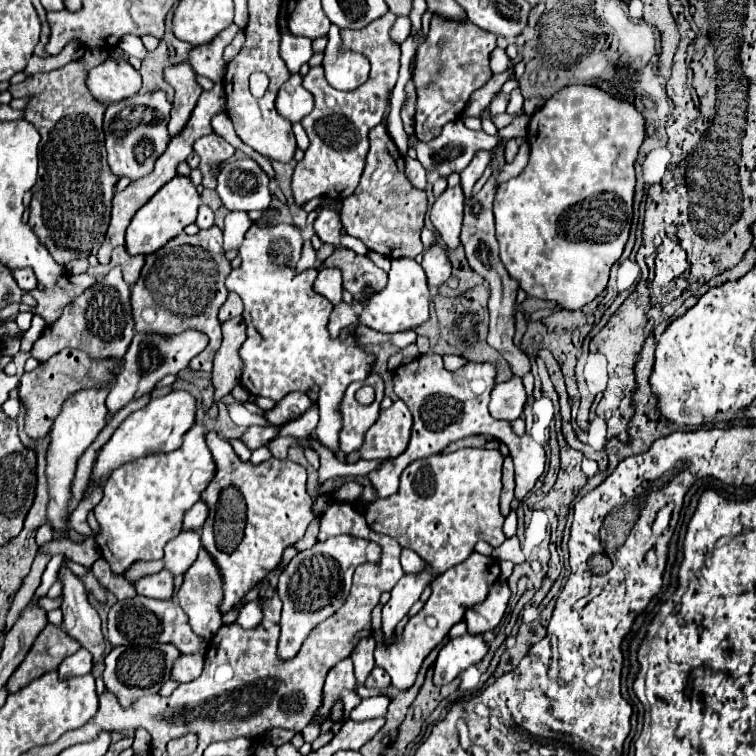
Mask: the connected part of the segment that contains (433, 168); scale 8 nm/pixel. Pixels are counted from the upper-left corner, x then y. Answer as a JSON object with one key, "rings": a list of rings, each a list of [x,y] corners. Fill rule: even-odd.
{"rings":[[[461,120],[445,124],[443,132],[431,142],[419,142],[419,140],[411,142],[411,148],[417,150],[417,160],[425,166],[427,172],[435,172],[437,176],[449,176],[453,172],[465,170],[467,164],[471,162],[471,158],[475,156],[475,152],[479,152],[479,150],[493,150],[495,146],[497,146],[497,138],[495,136],[489,136],[483,130],[473,132]]]}

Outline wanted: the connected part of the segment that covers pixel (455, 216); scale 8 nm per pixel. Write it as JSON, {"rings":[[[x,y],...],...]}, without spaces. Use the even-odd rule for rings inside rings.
{"rings":[[[447,186],[447,190],[435,200],[435,204],[431,206],[429,218],[435,226],[435,230],[439,232],[439,236],[443,238],[443,242],[447,244],[449,250],[459,246],[459,232],[461,232],[461,220],[463,220],[463,204],[465,196],[461,186]]]}

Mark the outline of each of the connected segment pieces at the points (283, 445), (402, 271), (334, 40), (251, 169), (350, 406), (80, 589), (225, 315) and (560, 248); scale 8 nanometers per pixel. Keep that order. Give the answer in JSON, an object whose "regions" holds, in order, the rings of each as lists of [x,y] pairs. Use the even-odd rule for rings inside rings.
{"regions":[[[[275,438],[275,440],[271,440],[271,442],[267,444],[267,448],[271,450],[273,458],[283,460],[283,458],[287,458],[287,448],[289,448],[293,442],[295,442],[293,438]]],[[[399,258],[391,260],[391,270],[389,270],[389,286],[385,286],[381,292],[377,292],[369,304],[361,310],[357,324],[367,326],[371,330],[389,330],[385,334],[393,332],[403,332],[409,328],[415,328],[428,320],[429,314],[429,288],[427,277],[423,268],[411,260],[411,258]]],[[[331,26],[327,34],[323,56],[321,66],[325,70],[325,78],[337,90],[355,90],[369,76],[369,62],[365,58],[343,58],[341,32],[337,26]]],[[[243,158],[243,160],[229,160],[221,166],[219,178],[217,178],[217,194],[223,202],[223,206],[227,210],[267,210],[269,202],[271,202],[271,194],[269,194],[269,178],[265,176],[265,172],[259,168],[259,164],[251,158]]],[[[371,372],[363,382],[349,384],[349,388],[347,388],[347,392],[345,392],[345,396],[343,396],[341,404],[339,404],[339,412],[343,416],[341,418],[343,426],[341,426],[341,432],[339,432],[339,448],[343,452],[349,454],[349,452],[361,448],[365,432],[377,420],[381,400],[383,400],[383,378],[381,378],[381,374]],[[365,384],[375,384],[377,398],[375,398],[375,402],[371,406],[361,406],[355,400],[355,392]]],[[[61,568],[59,570],[59,578],[63,580],[63,632],[71,634],[83,648],[87,648],[97,664],[93,670],[93,676],[99,678],[103,674],[103,634],[101,634],[101,618],[97,616],[95,608],[89,604],[87,600],[87,592],[85,586],[81,584],[81,580],[69,570],[69,568]]],[[[229,292],[229,298],[227,302],[219,308],[219,320],[225,322],[225,320],[231,320],[235,316],[241,316],[243,312],[243,302],[239,300],[239,296],[235,292]]],[[[567,86],[567,88],[561,88],[557,94],[553,94],[553,98],[549,98],[531,116],[531,122],[529,122],[529,128],[527,128],[527,140],[529,140],[529,148],[531,148],[529,164],[525,166],[525,170],[519,176],[501,184],[497,188],[497,194],[495,194],[495,200],[493,200],[493,214],[495,214],[495,224],[497,224],[497,242],[501,246],[501,260],[507,268],[509,276],[519,282],[519,286],[527,292],[527,296],[557,302],[561,308],[567,308],[567,310],[579,310],[605,290],[607,280],[609,280],[609,270],[621,258],[627,236],[629,236],[631,218],[633,218],[635,160],[637,160],[637,150],[639,150],[643,138],[645,138],[643,116],[639,112],[635,112],[635,108],[629,102],[613,98],[611,94],[605,94],[595,86]]]]}

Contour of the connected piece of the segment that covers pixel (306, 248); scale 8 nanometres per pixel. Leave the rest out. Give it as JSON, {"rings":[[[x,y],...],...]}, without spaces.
{"rings":[[[305,242],[305,244],[303,244],[303,254],[301,254],[299,264],[297,264],[299,272],[303,272],[303,270],[307,270],[307,268],[313,268],[315,262],[317,262],[317,258],[315,258],[315,250],[313,250],[311,242]]]}

